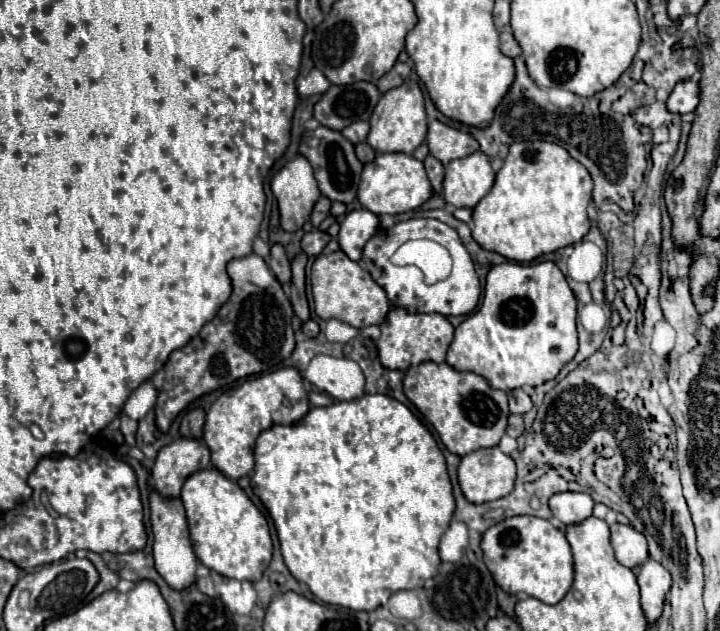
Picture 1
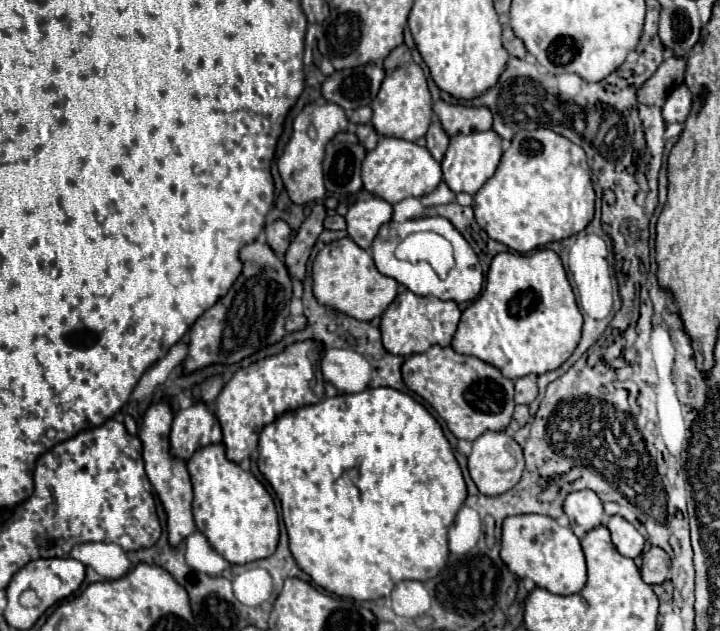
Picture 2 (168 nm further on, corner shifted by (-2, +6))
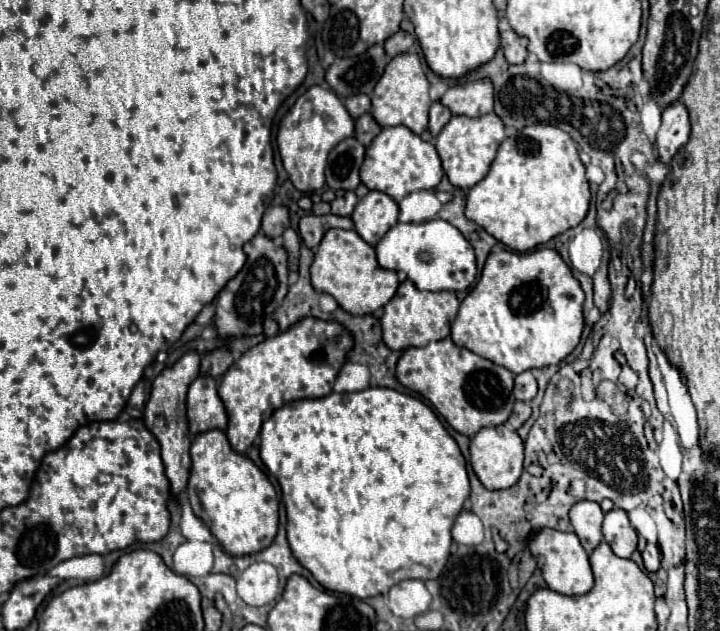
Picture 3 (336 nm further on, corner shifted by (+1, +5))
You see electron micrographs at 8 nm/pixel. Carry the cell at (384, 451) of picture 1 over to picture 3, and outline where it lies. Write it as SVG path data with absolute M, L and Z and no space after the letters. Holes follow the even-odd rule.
M369 387L357 393L329 393L321 399L301 399L279 407L261 427L261 461L269 469L271 475L281 485L281 497L287 511L287 541L295 555L295 559L309 569L317 583L333 593L347 593L359 599L387 595L393 585L405 579L437 579L441 569L447 563L451 549L451 527L455 517L461 513L465 499L469 497L469 477L465 469L465 459L455 443L455 439L447 433L437 415L417 397L399 393L387 387Z

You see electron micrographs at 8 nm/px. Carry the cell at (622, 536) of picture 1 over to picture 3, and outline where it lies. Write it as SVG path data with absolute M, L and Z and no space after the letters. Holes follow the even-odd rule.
M613 509L605 513L603 537L617 557L631 557L631 553L637 549L637 533L623 509Z

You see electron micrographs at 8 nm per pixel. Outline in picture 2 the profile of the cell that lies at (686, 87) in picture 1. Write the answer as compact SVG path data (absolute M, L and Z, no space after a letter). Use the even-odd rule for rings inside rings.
M682 84L678 88L672 90L672 94L666 98L664 108L662 108L662 118L666 124L676 124L676 122L684 122L688 112L690 112L690 92L688 88Z

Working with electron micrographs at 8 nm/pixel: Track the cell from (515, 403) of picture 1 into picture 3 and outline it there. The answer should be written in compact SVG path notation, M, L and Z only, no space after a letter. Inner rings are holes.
M523 371L523 373L515 375L513 395L517 401L525 401L525 403L529 403L537 395L537 381L531 375L531 371Z

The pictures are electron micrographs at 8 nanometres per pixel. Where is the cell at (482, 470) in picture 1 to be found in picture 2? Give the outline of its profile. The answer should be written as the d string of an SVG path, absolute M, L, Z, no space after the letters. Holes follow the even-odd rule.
M484 432L472 442L472 454L468 456L468 470L478 490L486 496L504 494L518 484L524 470L524 456L520 444L506 432Z

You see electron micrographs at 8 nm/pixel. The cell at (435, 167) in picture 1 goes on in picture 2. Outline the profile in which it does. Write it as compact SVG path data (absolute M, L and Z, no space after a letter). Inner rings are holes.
M434 120L434 122L430 124L430 130L428 130L428 134L426 134L426 140L428 140L428 150L430 150L430 154L440 162L440 160L444 158L444 152L446 152L446 148L448 148L450 138L448 138L448 134L444 132L444 128L440 126L438 120Z

